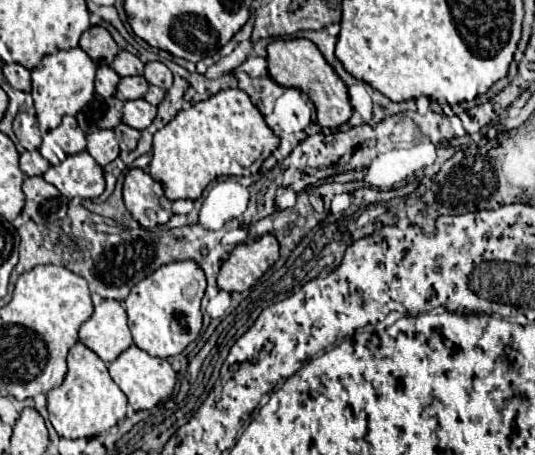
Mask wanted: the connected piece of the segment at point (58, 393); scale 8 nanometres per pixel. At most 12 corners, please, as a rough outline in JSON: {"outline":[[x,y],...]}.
{"outline":[[86,345],[48,393],[60,437],[90,439],[126,417],[126,395]]}

